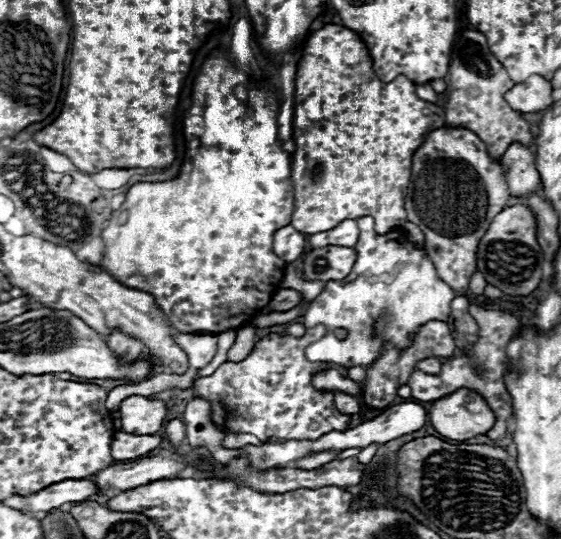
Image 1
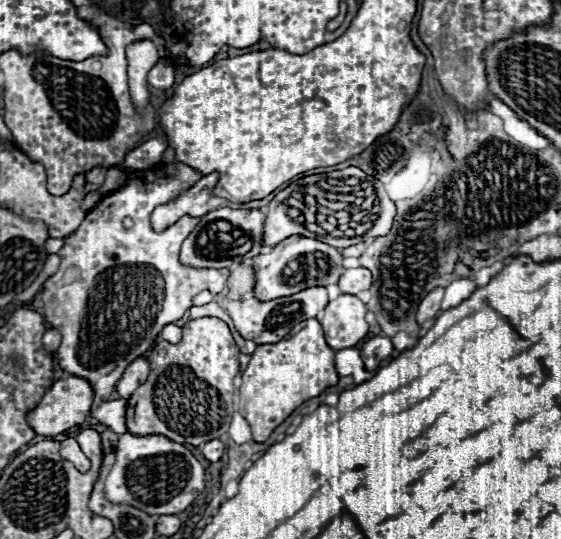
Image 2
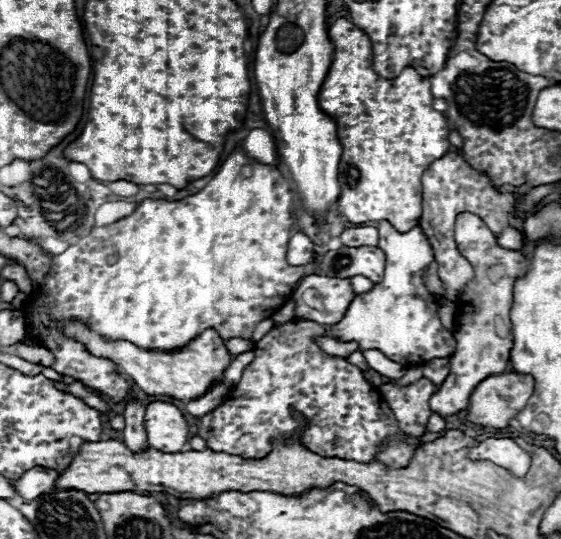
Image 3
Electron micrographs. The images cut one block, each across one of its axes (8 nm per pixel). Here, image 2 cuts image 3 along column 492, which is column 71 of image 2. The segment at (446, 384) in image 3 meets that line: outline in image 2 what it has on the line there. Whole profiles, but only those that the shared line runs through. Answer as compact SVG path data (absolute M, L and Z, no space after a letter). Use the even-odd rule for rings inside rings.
M176 162L174 164L174 174L158 176L156 168L146 168L146 170L136 170L130 174L128 182L118 190L108 196L104 196L84 218L80 228L72 232L70 236L64 238L64 248L58 252L60 256L60 268L54 276L50 276L44 282L44 292L42 292L42 302L44 302L44 318L50 324L50 328L56 328L62 334L62 344L58 348L58 364L62 366L64 372L72 376L82 376L86 378L96 396L94 396L94 408L98 408L100 402L108 400L110 392L114 390L116 382L128 368L128 364L146 354L164 324L178 322L190 308L192 308L192 298L198 296L202 290L210 290L212 294L218 294L224 290L226 280L230 270L228 268L192 268L184 266L180 262L180 246L182 242L192 234L192 230L198 226L200 218L194 216L184 216L176 224L164 228L162 232L156 232L150 226L150 214L154 212L156 206L174 202L180 194L184 194L188 188L192 188L204 174ZM130 218L132 226L124 228L124 220ZM114 266L128 266L128 268L114 268ZM150 266L150 268L144 268ZM150 340L150 342L146 342ZM122 342L122 344L120 344Z

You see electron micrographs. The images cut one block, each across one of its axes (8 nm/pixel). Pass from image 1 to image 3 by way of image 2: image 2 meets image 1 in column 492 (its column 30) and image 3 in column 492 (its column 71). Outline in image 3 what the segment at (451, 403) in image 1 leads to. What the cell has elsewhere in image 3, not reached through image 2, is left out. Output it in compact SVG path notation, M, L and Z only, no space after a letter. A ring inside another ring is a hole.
M508 372L508 374L498 374L498 376L490 376L486 380L482 380L470 394L470 402L468 402L468 412L466 412L466 420L484 428L496 428L502 430L510 424L512 418L516 418L516 414L526 406L528 398L534 392L534 378L528 374L516 374L516 372Z

